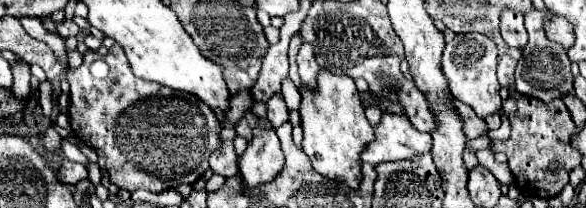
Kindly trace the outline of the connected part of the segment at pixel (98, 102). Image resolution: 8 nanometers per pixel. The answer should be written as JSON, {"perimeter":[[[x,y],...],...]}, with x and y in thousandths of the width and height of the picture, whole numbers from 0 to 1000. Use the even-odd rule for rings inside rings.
{"perimeter":[[[193,221],[183,269],[169,269],[159,250],[145,260],[142,317],[128,337],[114,337],[114,394],[121,413],[118,471],[118,567],[128,654],[152,712],[176,721],[179,740],[179,808],[186,827],[186,875],[230,923],[234,904],[247,904],[254,923],[278,923],[299,885],[329,885],[346,846],[357,808],[357,750],[374,712],[374,635],[377,596],[363,529],[346,500],[340,471],[319,442],[295,442],[268,394],[247,394],[224,346],[217,269],[210,260],[206,221]],[[162,288],[179,288],[186,308],[186,356],[176,385],[155,365],[152,317]]]}

